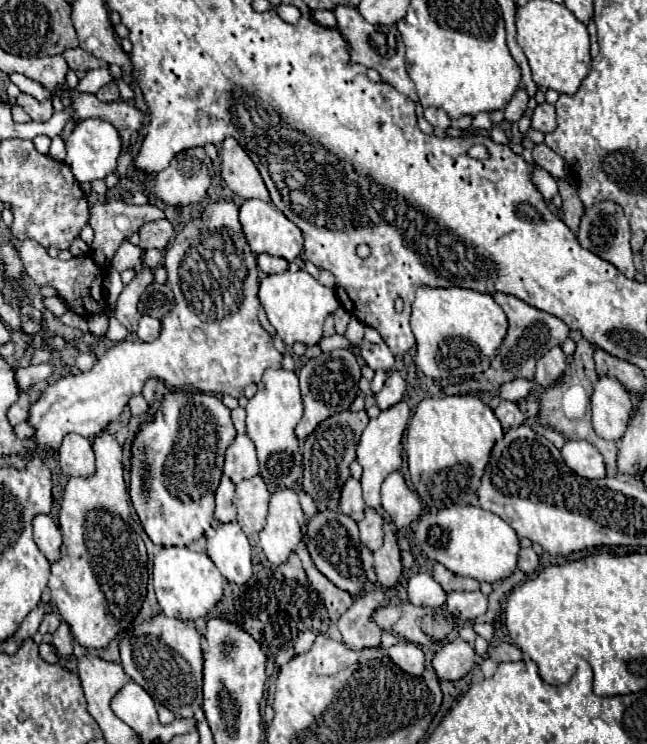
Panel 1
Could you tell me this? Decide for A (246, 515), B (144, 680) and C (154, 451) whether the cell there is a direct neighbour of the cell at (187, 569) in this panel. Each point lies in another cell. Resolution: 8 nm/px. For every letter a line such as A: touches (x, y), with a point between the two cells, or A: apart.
A: apart
B: touches (178, 618)
C: touches (175, 546)

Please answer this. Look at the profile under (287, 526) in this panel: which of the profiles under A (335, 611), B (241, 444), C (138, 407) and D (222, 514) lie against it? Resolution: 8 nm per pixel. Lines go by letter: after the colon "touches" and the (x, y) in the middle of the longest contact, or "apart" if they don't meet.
A: touches (297, 545)
B: apart
C: apart
D: apart

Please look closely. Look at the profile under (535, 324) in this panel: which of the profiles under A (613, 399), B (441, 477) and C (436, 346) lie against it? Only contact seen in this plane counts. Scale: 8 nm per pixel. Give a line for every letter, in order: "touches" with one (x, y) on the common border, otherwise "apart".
A: apart
B: touches (471, 396)
C: touches (497, 349)

